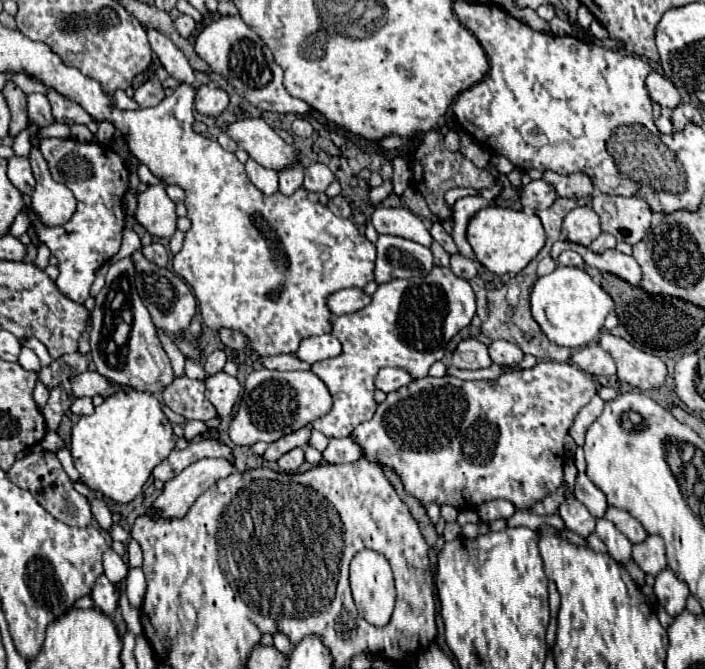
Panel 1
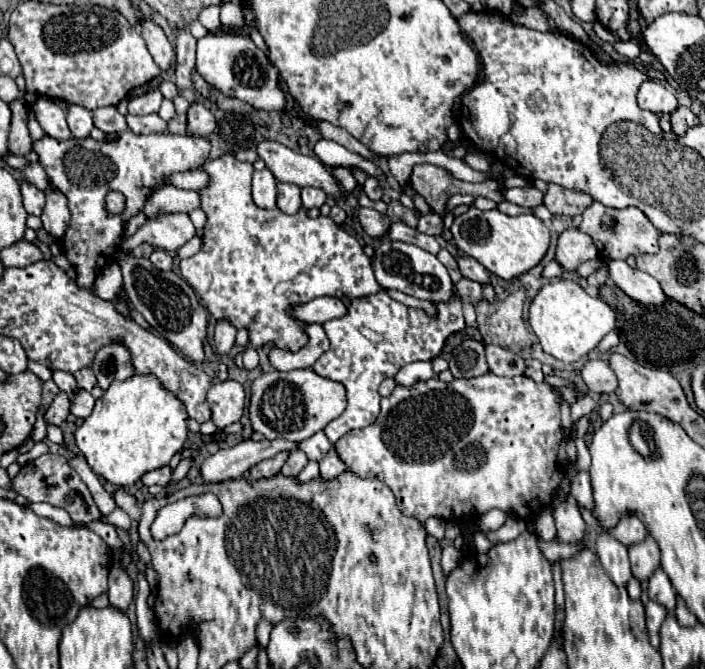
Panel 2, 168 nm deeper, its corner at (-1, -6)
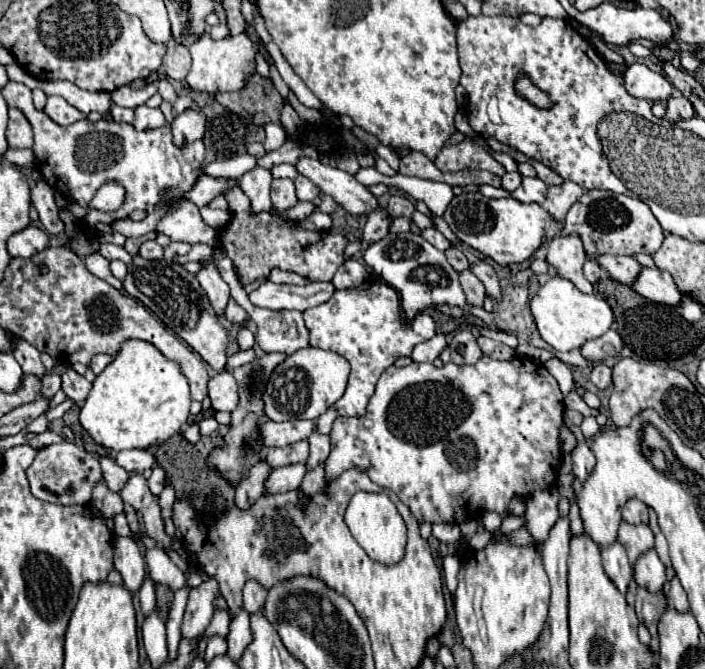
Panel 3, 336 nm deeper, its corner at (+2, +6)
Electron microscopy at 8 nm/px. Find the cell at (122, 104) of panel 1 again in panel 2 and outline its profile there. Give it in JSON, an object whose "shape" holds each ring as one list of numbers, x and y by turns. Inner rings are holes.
{"shape":[[127,114,127,126,135,132,135,134,161,134,167,130,167,122,161,120,157,114,147,114,147,116,131,116]]}

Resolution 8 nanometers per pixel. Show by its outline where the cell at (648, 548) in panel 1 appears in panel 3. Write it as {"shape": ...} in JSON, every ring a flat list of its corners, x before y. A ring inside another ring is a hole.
{"shape":[[622,520,618,528,618,542,624,546,630,564,634,564,642,552,654,548,654,534,646,524,634,526]]}

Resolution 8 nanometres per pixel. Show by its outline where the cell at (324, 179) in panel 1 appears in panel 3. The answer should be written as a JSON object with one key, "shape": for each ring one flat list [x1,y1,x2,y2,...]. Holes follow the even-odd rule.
{"shape":[[298,174,296,178,294,178,294,186,296,186,296,196,298,196,298,200,304,200,304,202,314,202,316,198,318,198,318,194,320,194,320,190,318,190,318,186,314,184,314,182,310,182,306,176,302,176,302,174]]}

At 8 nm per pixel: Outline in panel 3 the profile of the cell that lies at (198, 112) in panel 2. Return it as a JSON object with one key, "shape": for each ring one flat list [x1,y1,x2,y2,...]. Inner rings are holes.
{"shape":[[186,110,174,118,170,128,174,144,178,148,184,148,186,144,192,144,204,136,204,114,200,110]]}

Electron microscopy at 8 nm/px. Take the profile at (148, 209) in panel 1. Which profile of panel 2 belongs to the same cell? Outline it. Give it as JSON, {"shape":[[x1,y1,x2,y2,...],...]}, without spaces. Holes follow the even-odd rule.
{"shape":[[161,212,155,218,147,218,147,222,129,238,123,240,121,248,131,252,141,242,149,242,161,250,179,250,187,240,195,236,195,226,191,224,187,214,169,214]]}

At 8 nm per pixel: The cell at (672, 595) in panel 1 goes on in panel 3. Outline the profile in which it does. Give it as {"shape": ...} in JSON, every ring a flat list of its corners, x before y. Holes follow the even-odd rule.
{"shape":[[646,550,634,564,634,580,638,586,644,586,648,592,662,590,666,582,664,564,660,562,656,550]]}

